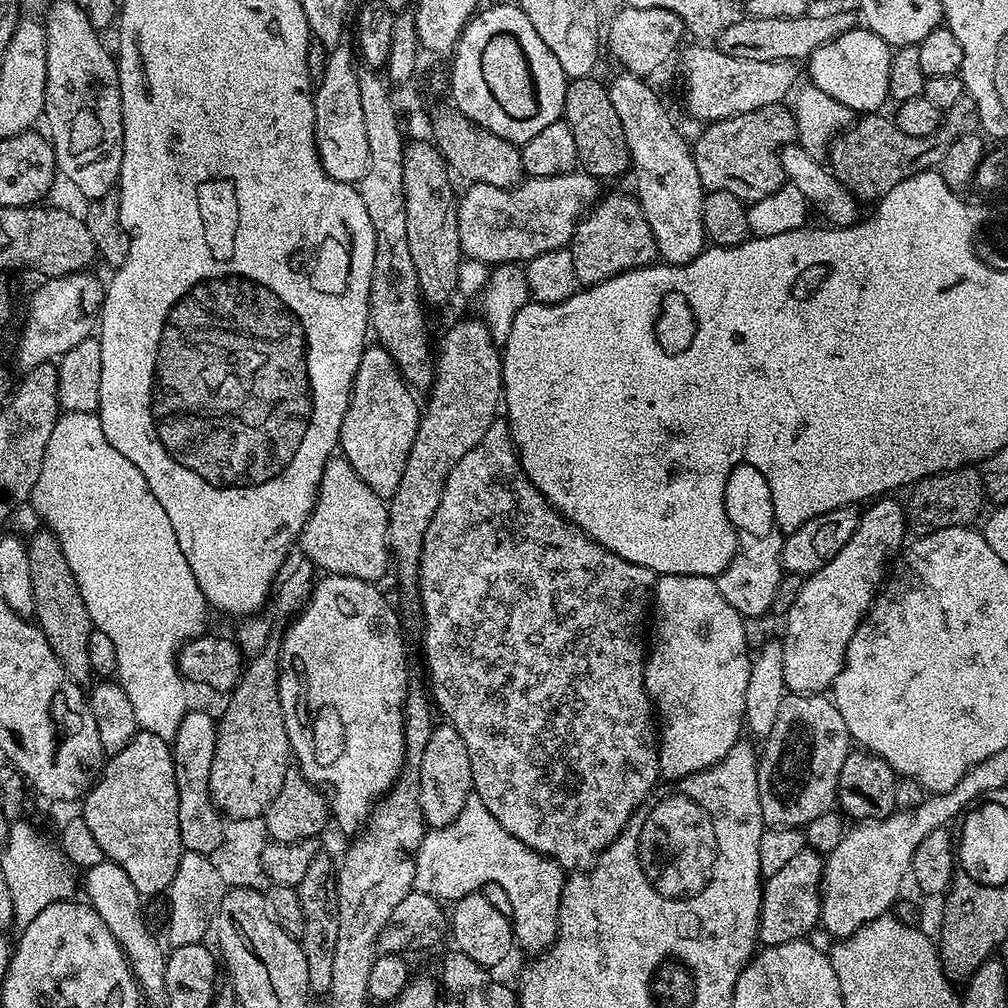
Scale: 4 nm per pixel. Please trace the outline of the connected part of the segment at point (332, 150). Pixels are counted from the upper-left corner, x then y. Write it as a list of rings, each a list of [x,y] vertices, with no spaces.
[[[341,42],[329,51],[324,77],[316,84],[315,140],[323,169],[336,181],[356,184],[369,165],[366,124],[363,121],[361,90],[358,87],[356,54],[353,47]]]

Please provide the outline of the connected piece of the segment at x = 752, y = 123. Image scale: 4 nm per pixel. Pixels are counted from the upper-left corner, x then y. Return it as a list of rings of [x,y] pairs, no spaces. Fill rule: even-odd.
[[[787,103],[762,106],[725,120],[714,120],[691,145],[698,178],[708,192],[726,190],[739,200],[753,202],[774,194],[786,181],[780,152],[796,140],[796,117]]]

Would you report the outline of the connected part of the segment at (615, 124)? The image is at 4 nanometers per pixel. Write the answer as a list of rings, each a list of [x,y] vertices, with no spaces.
[[[595,75],[578,76],[569,79],[566,98],[564,99],[563,119],[574,130],[574,143],[578,145],[578,164],[590,176],[605,178],[604,176],[620,176],[629,171],[632,159],[626,146],[626,134],[622,130],[622,118],[618,118],[614,106],[610,103],[610,94],[603,83],[596,81]]]

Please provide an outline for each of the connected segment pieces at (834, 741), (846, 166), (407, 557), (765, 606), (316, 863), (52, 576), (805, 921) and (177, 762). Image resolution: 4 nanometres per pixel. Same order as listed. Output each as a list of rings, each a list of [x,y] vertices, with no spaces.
[[[788,694],[778,710],[778,719],[774,730],[763,741],[764,752],[759,753],[758,802],[762,806],[762,818],[765,825],[777,828],[800,828],[814,822],[818,814],[833,811],[837,803],[836,787],[842,774],[842,762],[846,762],[850,751],[850,737],[842,714],[838,714],[836,705],[824,694]]]
[[[967,94],[958,98],[958,102],[954,102],[954,106],[950,106],[943,113],[943,120],[936,132],[929,136],[908,136],[896,125],[895,119],[888,117],[887,120],[884,114],[864,114],[857,120],[860,121],[857,124],[856,121],[849,123],[848,127],[833,139],[827,149],[826,157],[828,156],[827,163],[830,165],[831,172],[838,178],[838,182],[846,185],[860,202],[865,202],[864,200],[879,202],[887,192],[894,190],[894,186],[898,186],[898,182],[902,182],[919,172],[935,169],[955,139],[976,132],[980,128],[978,106],[974,102],[974,98]]]
[[[460,320],[445,330],[440,344],[438,340],[432,386],[427,396],[428,405],[423,405],[418,430],[414,434],[414,446],[410,446],[410,458],[406,458],[406,470],[402,470],[402,482],[398,482],[398,490],[394,490],[387,501],[390,560],[394,565],[394,572],[396,568],[401,590],[412,597],[418,592],[422,542],[426,538],[430,518],[434,518],[434,510],[438,510],[438,502],[442,502],[446,478],[450,470],[454,470],[458,458],[462,458],[462,454],[474,450],[474,446],[482,442],[482,434],[486,434],[486,430],[490,430],[492,423],[498,419],[498,409],[502,404],[502,352],[498,347],[497,337],[492,335],[492,329],[487,328],[483,320]]]
[[[736,464],[726,478],[724,505],[732,529],[736,531],[736,553],[726,570],[715,577],[718,594],[722,594],[742,617],[767,617],[772,610],[774,593],[778,591],[778,582],[785,575],[784,563],[780,561],[785,533],[774,518],[774,498],[762,470],[749,464]]]
[[[320,850],[310,862],[305,877],[298,885],[302,902],[304,933],[298,937],[302,954],[306,954],[308,967],[308,987],[313,993],[326,994],[332,989],[334,978],[334,950],[338,950],[338,902],[336,901],[337,865]]]
[[[36,532],[27,537],[26,543],[30,558],[30,583],[34,585],[35,623],[40,625],[46,642],[50,642],[50,650],[54,650],[69,678],[84,682],[87,676],[93,675],[86,642],[94,629],[86,602],[82,602],[82,590],[78,590],[74,570],[70,570],[70,562],[66,562],[66,554],[62,554],[62,546],[52,532]]]
[[[805,850],[794,854],[778,874],[763,881],[758,937],[761,945],[803,940],[812,927],[820,924],[820,883],[824,880],[824,861],[821,853]]]
[[[190,710],[179,724],[178,734],[171,743],[178,786],[178,830],[181,847],[196,854],[209,856],[224,839],[224,818],[209,794],[210,763],[216,745],[216,720],[206,712]]]

